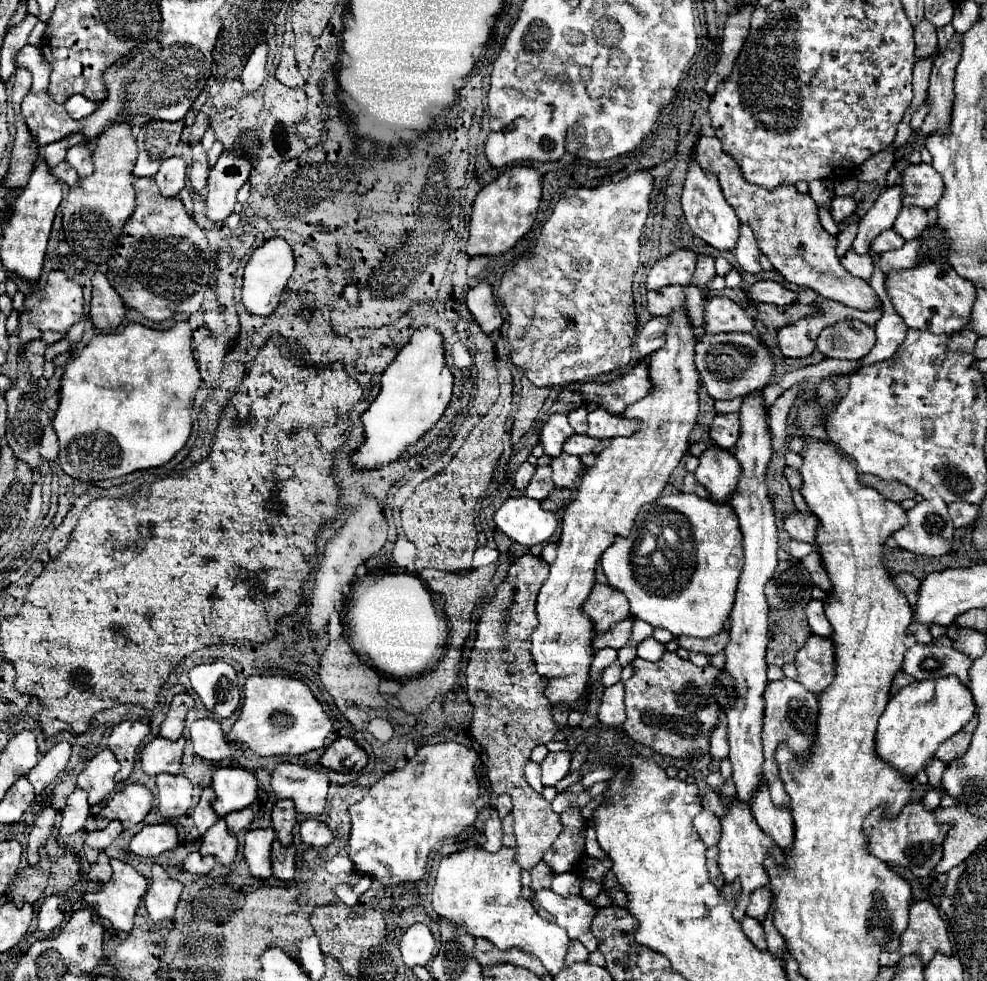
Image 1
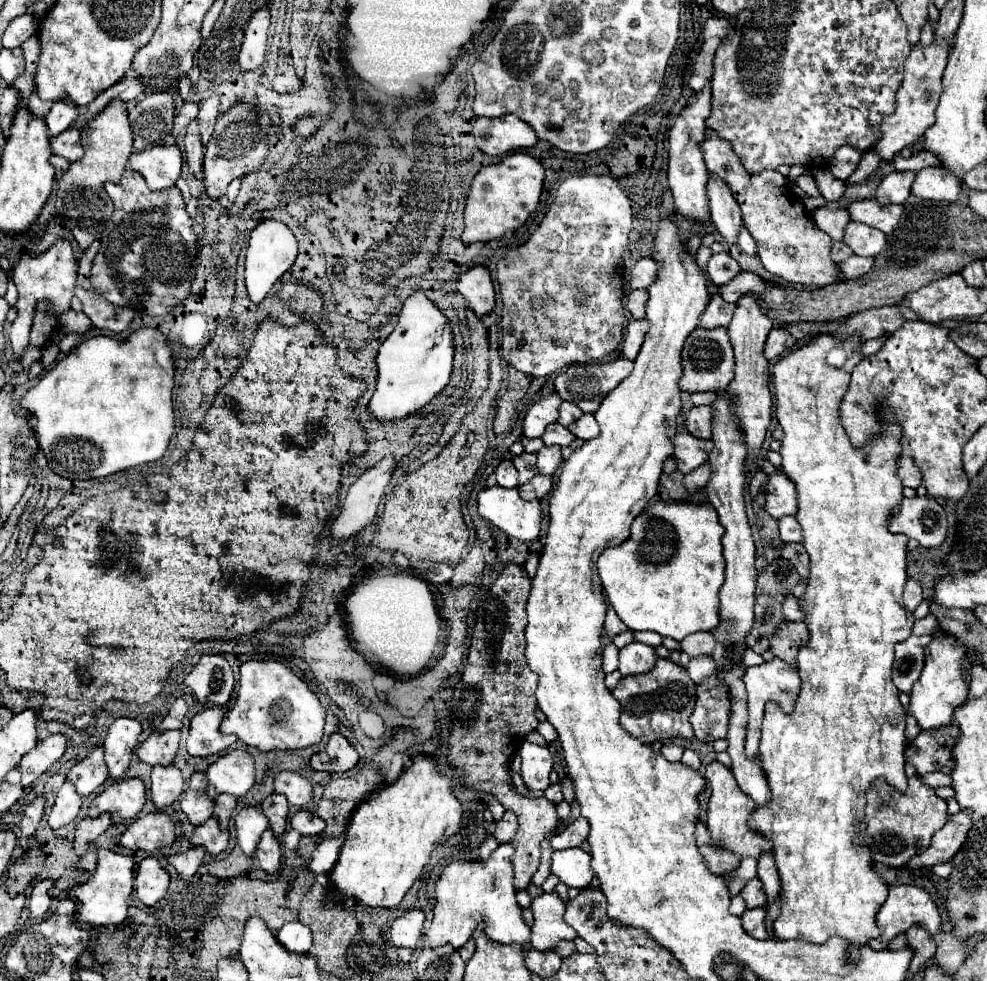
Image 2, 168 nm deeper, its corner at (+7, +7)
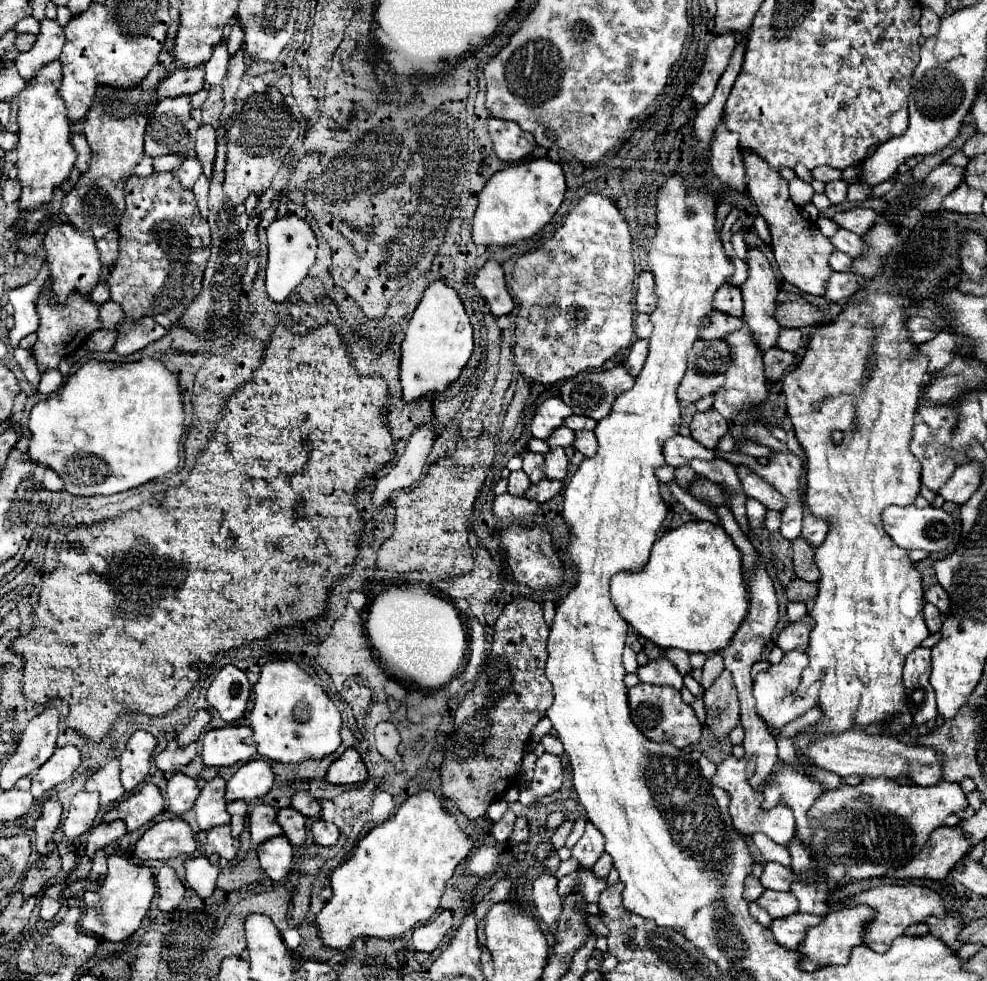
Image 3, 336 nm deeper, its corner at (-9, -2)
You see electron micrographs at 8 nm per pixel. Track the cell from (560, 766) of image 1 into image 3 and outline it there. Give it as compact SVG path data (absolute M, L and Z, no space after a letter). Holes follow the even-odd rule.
M544 753L536 761L536 769L534 769L530 787L520 791L520 803L536 805L538 799L558 791L562 787L562 781L564 781L564 771L562 771L560 757L552 755L552 753Z

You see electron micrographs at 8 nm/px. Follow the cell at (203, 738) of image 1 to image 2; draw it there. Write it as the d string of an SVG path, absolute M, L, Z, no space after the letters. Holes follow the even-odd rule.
M206 708L196 714L190 722L190 734L186 740L188 754L192 756L210 756L230 748L238 738L220 734L220 722L224 718L222 708Z

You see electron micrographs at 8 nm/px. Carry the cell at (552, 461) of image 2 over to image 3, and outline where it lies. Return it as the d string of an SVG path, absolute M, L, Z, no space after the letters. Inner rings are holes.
M556 447L550 453L546 453L544 457L546 457L546 477L564 481L566 473L568 473L568 457L566 457L564 449Z

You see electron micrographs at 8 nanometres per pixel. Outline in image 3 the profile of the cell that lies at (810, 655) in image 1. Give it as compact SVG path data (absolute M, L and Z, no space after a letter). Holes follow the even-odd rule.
M806 615L804 619L796 621L796 623L790 623L780 635L778 635L778 647L788 653L788 651L800 651L804 653L808 649L808 635L812 631L814 623L812 619Z

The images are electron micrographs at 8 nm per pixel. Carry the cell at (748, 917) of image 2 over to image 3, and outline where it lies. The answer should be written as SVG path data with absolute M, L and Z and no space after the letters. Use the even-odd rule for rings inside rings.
M794 913L790 917L784 919L774 919L772 925L768 927L774 935L774 941L782 947L788 949L796 949L800 945L800 941L804 939L804 931L816 923L820 923L822 919L818 915L802 915L802 913Z

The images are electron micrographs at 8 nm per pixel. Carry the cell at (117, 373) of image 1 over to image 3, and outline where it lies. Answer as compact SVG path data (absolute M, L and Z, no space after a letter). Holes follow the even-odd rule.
M88 359L68 377L60 391L32 407L30 433L30 459L54 469L72 495L112 495L164 477L180 463L178 445L184 433L184 403L178 375L154 359L134 363L102 363L98 359Z

